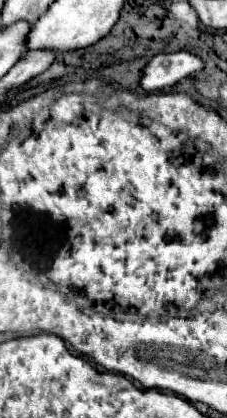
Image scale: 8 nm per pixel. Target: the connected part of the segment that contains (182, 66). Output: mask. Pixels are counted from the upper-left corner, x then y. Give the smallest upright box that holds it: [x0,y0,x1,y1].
[139,51,205,91]

